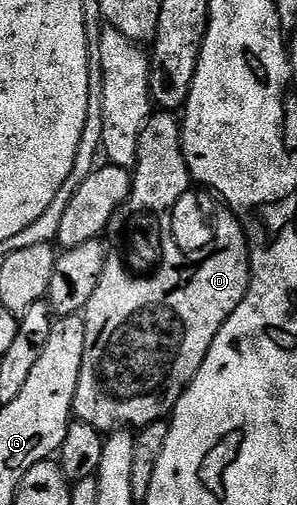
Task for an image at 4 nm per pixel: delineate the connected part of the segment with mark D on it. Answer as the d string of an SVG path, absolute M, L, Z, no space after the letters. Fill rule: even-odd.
M171 111L152 112L151 118L145 123L141 131L141 139L137 147L137 159L133 176L131 178L131 194L127 201L119 208L118 213L112 219L109 226L109 252L107 262L101 271L101 279L97 283L97 291L93 291L93 299L89 299L85 310L85 355L81 359L81 371L77 379L77 391L73 399L73 413L78 420L89 423L89 427L98 429L106 435L116 429L124 427L142 427L153 425L156 421L170 418L175 412L175 404L181 399L181 395L189 387L189 383L201 371L201 363L205 363L205 355L209 355L209 347L213 347L213 339L221 331L223 324L237 311L239 304L245 299L245 295L251 286L251 251L247 247L247 234L239 223L239 218L216 199L214 203L205 203L201 209L201 215L205 219L205 225L209 227L209 241L199 249L185 249L177 235L175 235L175 211L181 195L193 188L191 172L185 163L183 154L183 126L180 118Z

